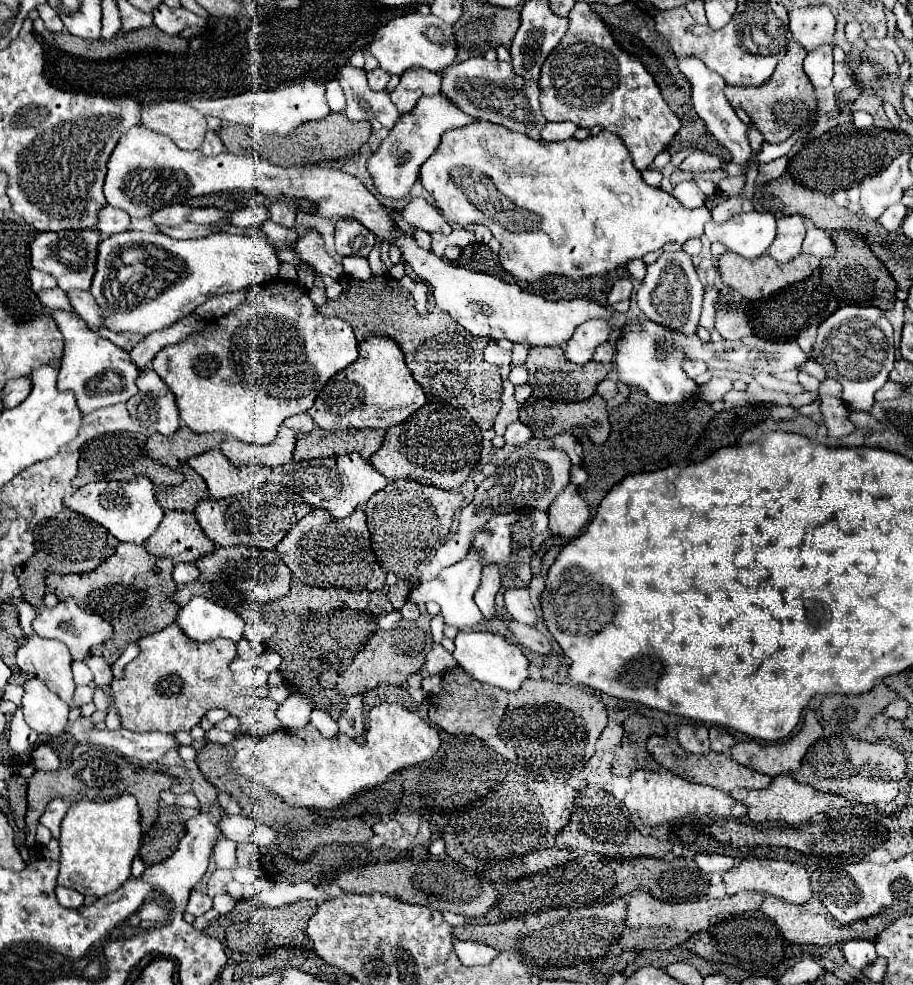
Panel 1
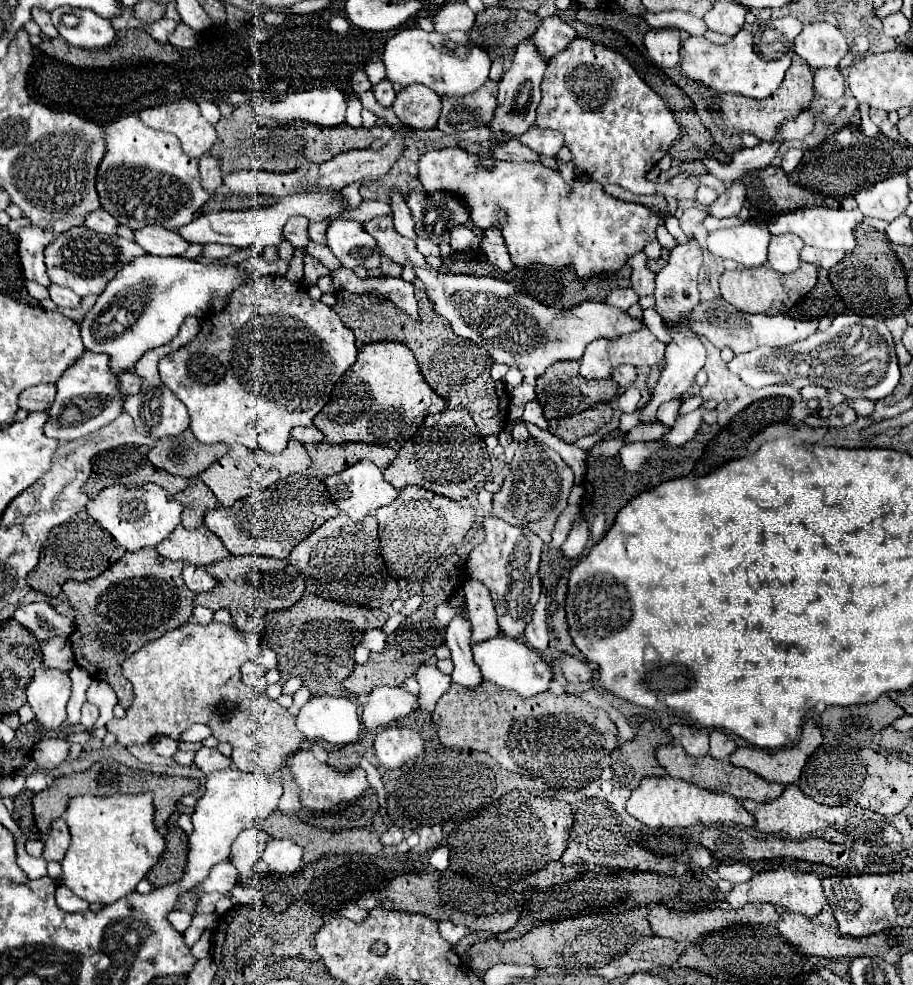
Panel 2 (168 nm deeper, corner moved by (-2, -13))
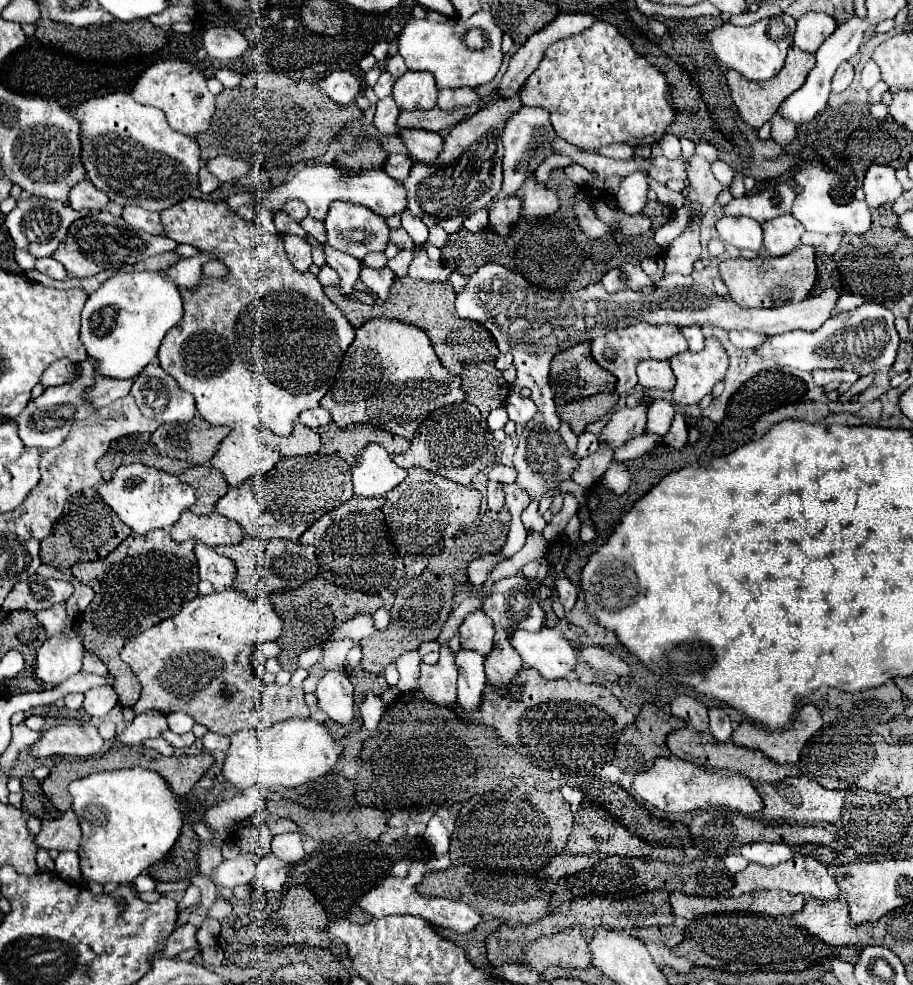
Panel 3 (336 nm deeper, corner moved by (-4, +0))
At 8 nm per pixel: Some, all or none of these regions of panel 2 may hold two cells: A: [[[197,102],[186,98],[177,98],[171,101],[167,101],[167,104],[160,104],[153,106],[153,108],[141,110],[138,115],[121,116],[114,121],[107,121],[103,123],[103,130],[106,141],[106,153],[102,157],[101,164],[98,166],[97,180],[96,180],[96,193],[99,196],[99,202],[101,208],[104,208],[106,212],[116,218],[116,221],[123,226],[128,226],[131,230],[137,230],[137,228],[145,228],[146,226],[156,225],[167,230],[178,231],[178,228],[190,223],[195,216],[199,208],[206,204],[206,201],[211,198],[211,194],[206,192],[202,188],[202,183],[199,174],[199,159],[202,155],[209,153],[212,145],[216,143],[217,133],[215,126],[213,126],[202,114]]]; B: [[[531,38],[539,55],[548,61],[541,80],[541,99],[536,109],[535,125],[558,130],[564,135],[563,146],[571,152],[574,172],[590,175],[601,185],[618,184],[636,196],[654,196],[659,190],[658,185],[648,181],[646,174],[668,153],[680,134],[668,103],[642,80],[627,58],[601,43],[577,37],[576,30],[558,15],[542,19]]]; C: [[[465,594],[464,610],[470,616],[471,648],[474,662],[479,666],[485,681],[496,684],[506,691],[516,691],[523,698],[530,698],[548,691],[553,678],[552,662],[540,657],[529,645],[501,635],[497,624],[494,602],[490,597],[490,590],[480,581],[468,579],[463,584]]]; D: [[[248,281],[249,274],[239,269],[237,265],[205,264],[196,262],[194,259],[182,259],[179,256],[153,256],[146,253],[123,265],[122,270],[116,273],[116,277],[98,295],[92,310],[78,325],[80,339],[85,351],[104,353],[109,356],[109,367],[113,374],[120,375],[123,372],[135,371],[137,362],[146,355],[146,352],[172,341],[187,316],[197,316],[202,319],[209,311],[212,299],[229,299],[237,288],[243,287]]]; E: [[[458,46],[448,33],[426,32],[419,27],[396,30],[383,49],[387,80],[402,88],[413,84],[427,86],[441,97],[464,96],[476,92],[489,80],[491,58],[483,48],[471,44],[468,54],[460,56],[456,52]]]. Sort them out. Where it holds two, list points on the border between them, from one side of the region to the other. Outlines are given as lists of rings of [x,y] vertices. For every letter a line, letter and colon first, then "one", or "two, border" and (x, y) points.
A: two, border (138, 115), (150, 127), (171, 133), (179, 141), (181, 149), (187, 155), (198, 159)
B: two, border (576, 36), (564, 49), (548, 61)
C: two, border (500, 635), (495, 635), (490, 639), (478, 641), (471, 645)
D: one
E: one

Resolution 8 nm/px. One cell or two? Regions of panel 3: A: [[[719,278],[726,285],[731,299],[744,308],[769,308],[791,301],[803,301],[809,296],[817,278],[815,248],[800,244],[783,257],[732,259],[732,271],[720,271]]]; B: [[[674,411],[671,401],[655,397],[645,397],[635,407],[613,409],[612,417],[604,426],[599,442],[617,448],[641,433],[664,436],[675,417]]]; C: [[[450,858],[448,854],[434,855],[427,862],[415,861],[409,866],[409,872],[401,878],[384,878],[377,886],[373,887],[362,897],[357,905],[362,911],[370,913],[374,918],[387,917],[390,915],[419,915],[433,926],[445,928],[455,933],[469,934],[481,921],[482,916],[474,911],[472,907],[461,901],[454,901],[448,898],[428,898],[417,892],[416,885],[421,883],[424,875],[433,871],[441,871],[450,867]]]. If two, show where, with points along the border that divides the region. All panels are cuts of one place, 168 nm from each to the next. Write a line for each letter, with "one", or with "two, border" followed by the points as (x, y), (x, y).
A: one
B: two, border (650, 399), (647, 415), (645, 431)
C: one

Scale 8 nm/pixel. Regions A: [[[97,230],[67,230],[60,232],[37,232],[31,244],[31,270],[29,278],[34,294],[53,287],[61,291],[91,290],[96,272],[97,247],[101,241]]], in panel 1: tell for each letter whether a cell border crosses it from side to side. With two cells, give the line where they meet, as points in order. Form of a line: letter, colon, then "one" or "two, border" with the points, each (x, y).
A: two, border (33, 269), (47, 272), (56, 281), (57, 286)

